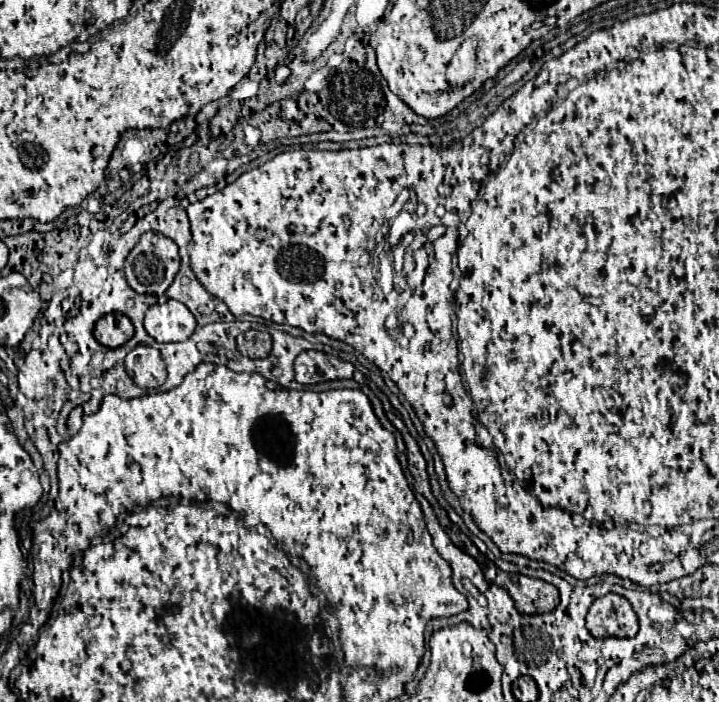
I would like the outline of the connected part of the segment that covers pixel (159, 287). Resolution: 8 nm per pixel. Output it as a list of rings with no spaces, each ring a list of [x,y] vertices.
[[[151,230],[151,232],[145,232],[139,238],[139,242],[135,244],[135,248],[129,252],[129,256],[125,260],[125,276],[127,276],[129,286],[135,292],[161,296],[171,286],[175,274],[179,272],[179,266],[181,266],[181,258],[179,258],[177,244],[171,238]]]

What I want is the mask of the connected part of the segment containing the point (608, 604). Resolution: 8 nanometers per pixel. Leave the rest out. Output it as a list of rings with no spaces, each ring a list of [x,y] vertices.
[[[605,594],[597,598],[587,612],[587,630],[595,638],[619,636],[631,638],[639,630],[637,614],[633,612],[627,598],[619,594]]]

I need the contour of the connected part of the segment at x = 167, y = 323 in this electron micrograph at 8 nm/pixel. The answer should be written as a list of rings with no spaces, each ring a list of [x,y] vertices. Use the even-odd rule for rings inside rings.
[[[177,300],[155,304],[145,314],[145,330],[157,342],[185,342],[195,332],[195,328],[195,316],[185,304]]]

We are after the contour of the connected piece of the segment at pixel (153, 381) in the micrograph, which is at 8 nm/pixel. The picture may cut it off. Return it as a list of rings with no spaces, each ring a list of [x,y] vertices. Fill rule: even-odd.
[[[145,344],[135,346],[125,356],[125,370],[137,386],[147,390],[155,390],[167,380],[167,370],[161,352]]]

